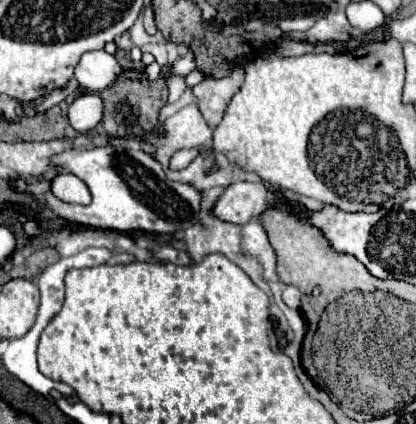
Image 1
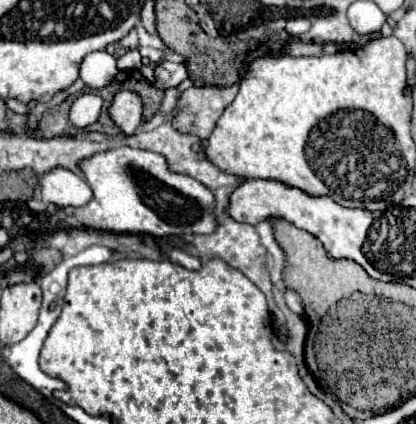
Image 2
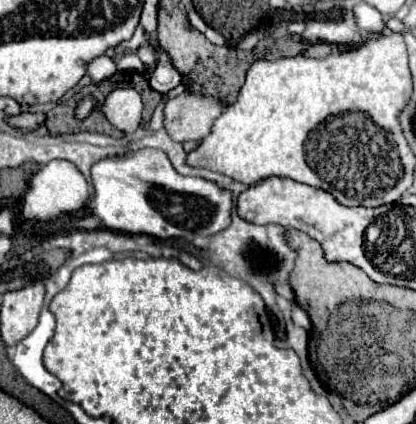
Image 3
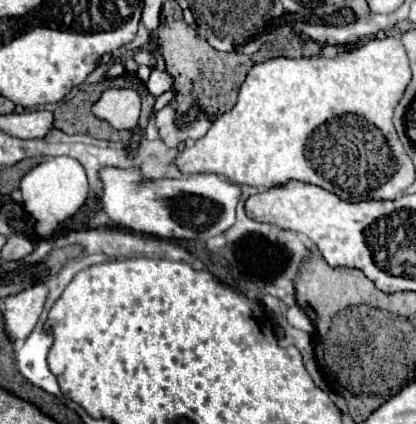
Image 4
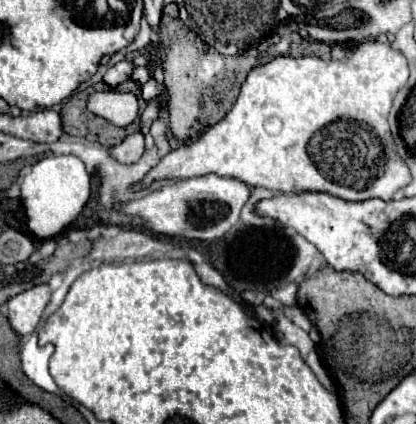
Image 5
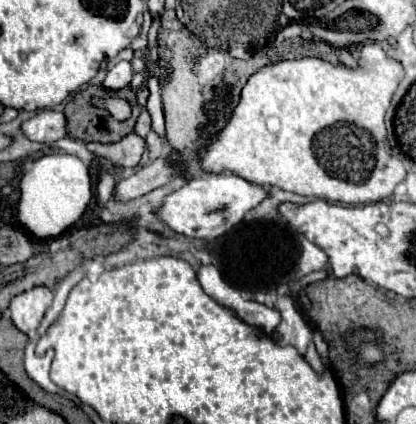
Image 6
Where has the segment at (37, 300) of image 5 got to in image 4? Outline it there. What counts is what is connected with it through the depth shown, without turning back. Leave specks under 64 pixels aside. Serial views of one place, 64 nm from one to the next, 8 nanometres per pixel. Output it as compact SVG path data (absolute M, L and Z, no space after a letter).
M36 284L28 290L4 298L4 324L6 334L12 342L30 336L30 332L38 324L46 298L48 298L46 284Z

